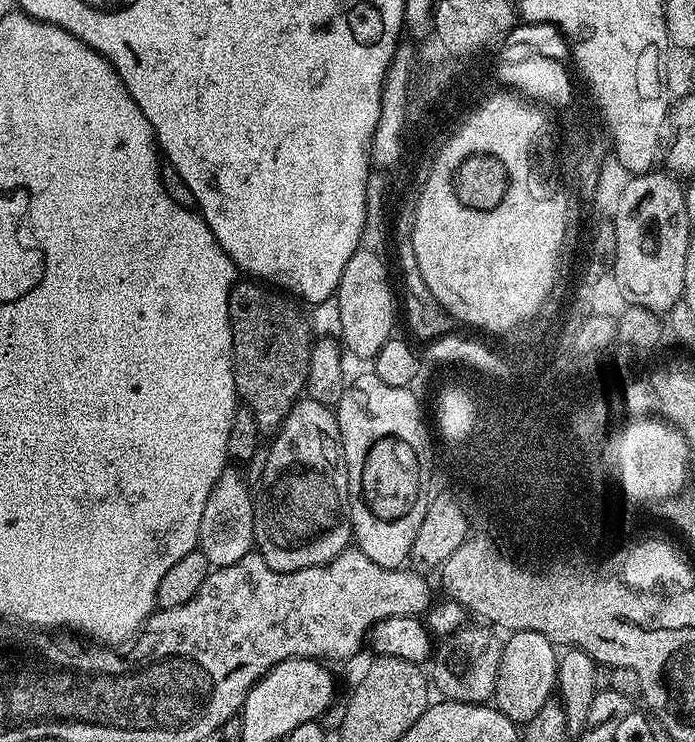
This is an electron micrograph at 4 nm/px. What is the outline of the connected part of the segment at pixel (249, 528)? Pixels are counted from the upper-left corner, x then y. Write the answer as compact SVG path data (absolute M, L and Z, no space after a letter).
M232 470L224 471L218 478L214 490L210 490L206 510L202 510L202 526L198 526L198 549L206 556L212 568L236 564L242 558L246 558L248 552L253 551L253 507L254 496L247 479L241 473L239 476Z

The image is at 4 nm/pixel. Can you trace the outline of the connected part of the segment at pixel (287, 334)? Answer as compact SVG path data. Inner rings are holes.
M244 278L233 284L228 299L236 395L243 407L252 411L264 434L275 433L292 405L305 395L314 345L309 317L300 313L301 305L279 294L284 295L255 279Z

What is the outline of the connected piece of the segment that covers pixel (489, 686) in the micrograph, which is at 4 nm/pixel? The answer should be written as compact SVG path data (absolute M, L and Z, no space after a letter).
M468 622L435 645L434 655L430 660L430 680L435 691L437 688L441 692L439 695L443 699L457 700L463 704L483 704L495 697L498 666L504 649L501 637L498 638L495 634L497 635L491 627L483 623Z

